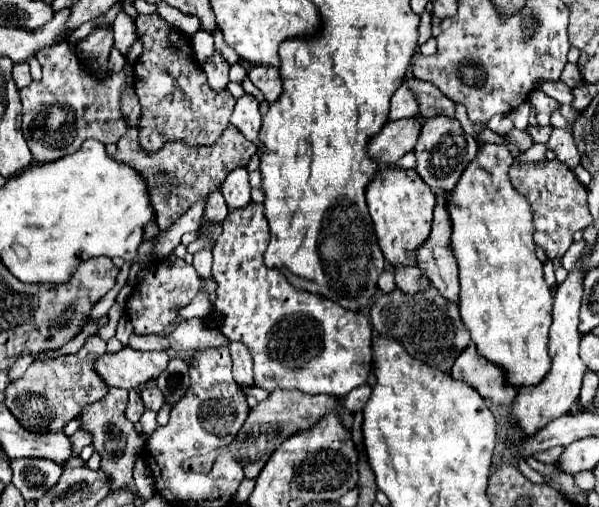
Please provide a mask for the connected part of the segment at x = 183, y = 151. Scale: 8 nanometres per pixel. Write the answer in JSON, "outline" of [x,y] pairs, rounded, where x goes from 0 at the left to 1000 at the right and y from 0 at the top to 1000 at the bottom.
{"outline":[[[384,247],[354,290],[317,290],[301,278],[287,278],[260,302],[244,302],[230,286],[230,252],[214,252],[207,270],[200,270],[200,278],[194,282],[194,290],[197,294],[190,302],[190,314],[197,321],[217,325],[247,353],[247,385],[254,389],[260,440],[270,456],[277,456],[290,436],[297,436],[327,396],[344,393],[357,369],[371,365],[374,349],[387,333],[411,329],[424,302],[431,302],[427,286],[414,282],[414,274],[391,247]]]}

